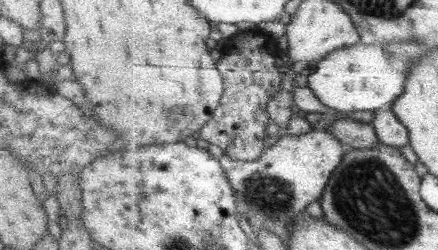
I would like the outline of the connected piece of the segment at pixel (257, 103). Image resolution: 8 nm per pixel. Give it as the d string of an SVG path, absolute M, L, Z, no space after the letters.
M260 28L249 29L232 36L228 54L217 60L225 80L225 93L214 118L200 130L200 137L223 150L232 160L253 161L267 149L273 137L268 137L268 125L272 123L267 111L272 97L282 91L282 69L276 67L276 55L280 54L277 40Z

